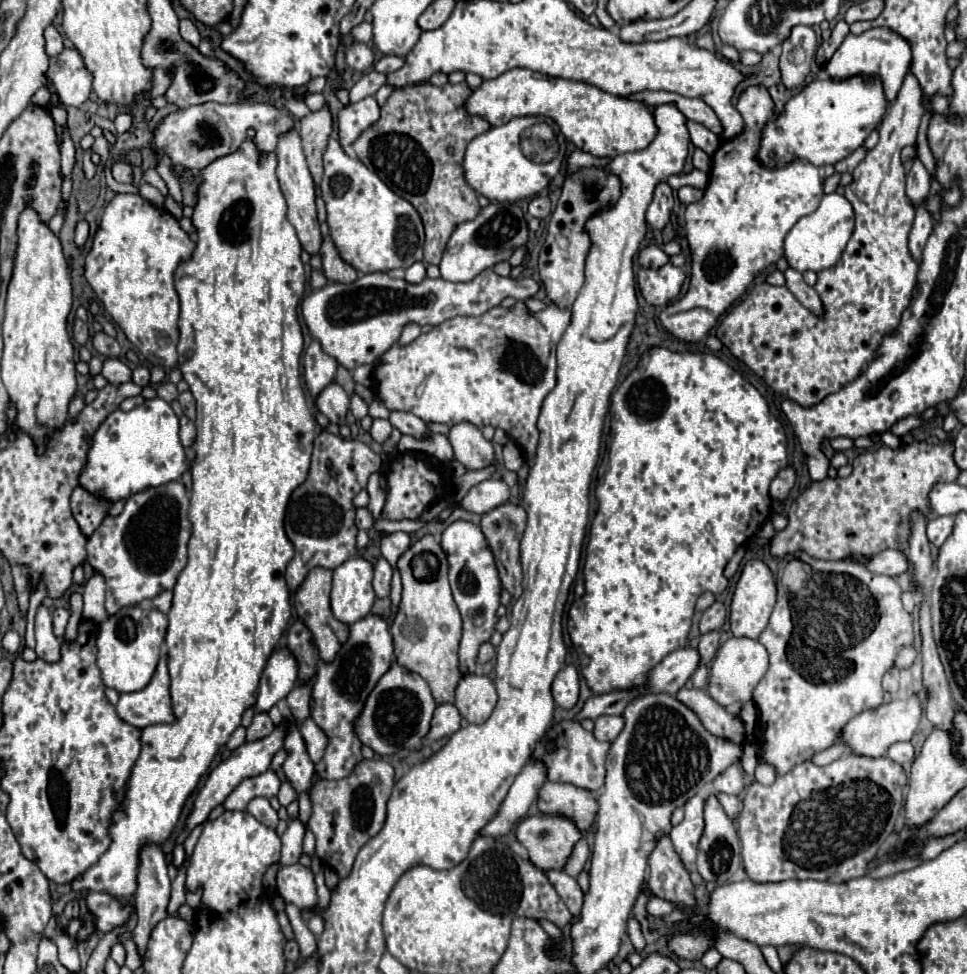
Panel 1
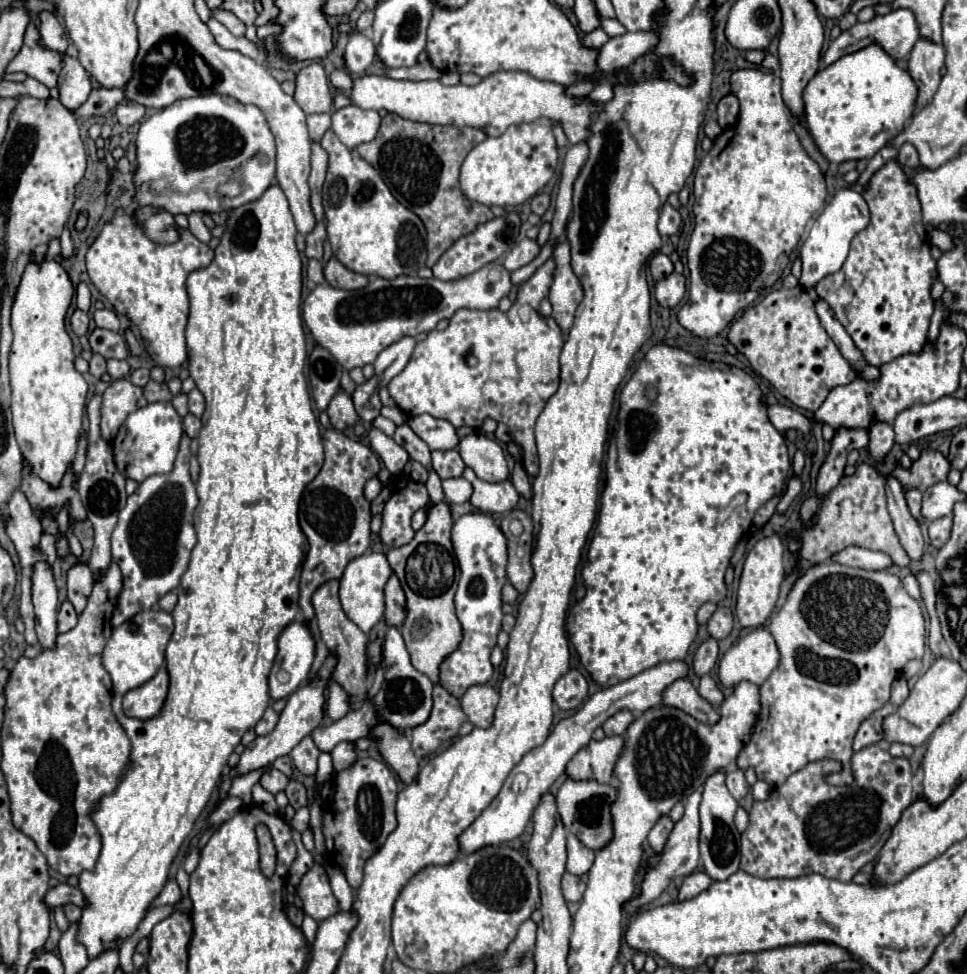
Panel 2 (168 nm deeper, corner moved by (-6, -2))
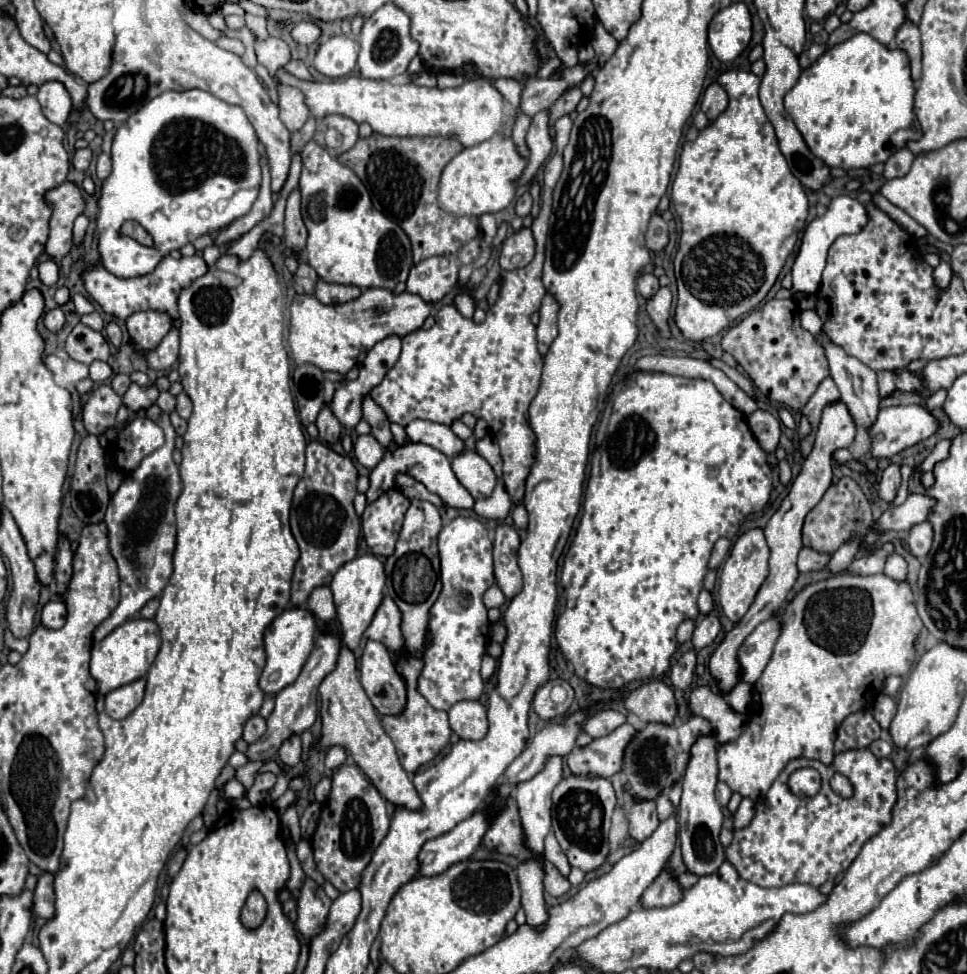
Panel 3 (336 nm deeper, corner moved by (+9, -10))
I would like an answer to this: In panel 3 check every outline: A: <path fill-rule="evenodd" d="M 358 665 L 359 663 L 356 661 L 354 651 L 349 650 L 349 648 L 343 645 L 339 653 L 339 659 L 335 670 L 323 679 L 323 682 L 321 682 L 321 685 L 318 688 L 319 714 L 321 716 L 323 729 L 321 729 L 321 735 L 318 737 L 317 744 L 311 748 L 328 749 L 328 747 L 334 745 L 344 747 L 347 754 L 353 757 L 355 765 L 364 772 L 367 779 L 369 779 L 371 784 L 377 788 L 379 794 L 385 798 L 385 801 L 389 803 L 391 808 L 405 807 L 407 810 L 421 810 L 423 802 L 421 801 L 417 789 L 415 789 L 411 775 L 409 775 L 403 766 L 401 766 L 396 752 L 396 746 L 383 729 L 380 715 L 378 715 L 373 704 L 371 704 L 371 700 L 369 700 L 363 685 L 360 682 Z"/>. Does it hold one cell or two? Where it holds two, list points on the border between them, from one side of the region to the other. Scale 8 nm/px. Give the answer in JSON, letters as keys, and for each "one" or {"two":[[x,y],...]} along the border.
{"A":"one"}

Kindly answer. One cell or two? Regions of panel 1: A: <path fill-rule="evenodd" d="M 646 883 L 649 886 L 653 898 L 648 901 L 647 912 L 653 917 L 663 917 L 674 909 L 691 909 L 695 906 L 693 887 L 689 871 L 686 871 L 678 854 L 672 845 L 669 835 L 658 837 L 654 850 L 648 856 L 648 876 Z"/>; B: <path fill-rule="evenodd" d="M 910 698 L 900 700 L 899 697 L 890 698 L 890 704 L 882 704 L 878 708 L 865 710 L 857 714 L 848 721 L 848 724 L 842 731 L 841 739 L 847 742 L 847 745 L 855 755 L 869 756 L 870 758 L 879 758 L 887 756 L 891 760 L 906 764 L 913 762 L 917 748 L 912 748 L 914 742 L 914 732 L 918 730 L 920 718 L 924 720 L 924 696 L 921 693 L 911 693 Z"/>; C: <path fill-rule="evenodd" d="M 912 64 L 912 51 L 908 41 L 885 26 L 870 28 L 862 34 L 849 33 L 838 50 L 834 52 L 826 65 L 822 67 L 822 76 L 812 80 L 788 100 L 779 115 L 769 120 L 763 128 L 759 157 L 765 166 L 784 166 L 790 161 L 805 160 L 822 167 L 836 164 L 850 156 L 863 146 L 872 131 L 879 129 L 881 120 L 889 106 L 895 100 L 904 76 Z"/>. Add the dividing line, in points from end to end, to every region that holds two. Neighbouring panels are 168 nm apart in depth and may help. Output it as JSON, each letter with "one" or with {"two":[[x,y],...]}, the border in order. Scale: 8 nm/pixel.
{"A":{"two":[[653,896],[656,895],[672,901],[677,907]]},"B":{"two":[[911,741],[895,742],[887,750],[887,755]]},"C":{"two":[[823,77],[843,79],[854,74],[877,75],[881,79],[883,94],[889,101]]}}

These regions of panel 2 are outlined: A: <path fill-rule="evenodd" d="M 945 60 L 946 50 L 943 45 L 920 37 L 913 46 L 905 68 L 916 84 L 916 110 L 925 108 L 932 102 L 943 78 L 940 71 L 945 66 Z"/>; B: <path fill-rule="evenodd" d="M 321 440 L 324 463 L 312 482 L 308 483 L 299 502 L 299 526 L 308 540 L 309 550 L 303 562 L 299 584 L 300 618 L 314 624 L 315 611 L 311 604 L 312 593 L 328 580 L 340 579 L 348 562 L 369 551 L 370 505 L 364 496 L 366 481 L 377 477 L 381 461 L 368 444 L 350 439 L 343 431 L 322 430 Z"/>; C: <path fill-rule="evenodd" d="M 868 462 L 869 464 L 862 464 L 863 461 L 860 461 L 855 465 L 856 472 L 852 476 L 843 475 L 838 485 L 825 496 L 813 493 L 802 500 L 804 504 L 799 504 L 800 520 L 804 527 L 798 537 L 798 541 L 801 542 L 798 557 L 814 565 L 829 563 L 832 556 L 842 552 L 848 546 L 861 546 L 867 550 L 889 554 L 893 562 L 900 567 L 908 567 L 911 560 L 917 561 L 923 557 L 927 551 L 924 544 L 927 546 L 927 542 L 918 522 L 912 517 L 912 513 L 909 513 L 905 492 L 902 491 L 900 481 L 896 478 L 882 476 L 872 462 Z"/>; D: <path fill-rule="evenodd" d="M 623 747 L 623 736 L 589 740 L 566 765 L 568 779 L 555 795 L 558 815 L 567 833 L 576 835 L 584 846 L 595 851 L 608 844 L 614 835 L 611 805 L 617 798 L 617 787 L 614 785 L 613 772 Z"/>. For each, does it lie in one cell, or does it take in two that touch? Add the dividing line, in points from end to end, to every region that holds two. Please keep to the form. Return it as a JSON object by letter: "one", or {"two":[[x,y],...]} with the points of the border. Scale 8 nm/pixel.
{"A":"one","B":"one","C":{"two":[[887,477],[884,486],[887,512],[899,544],[910,561]]},"D":{"two":[[568,778],[578,780],[592,779],[600,783],[613,784]]}}

